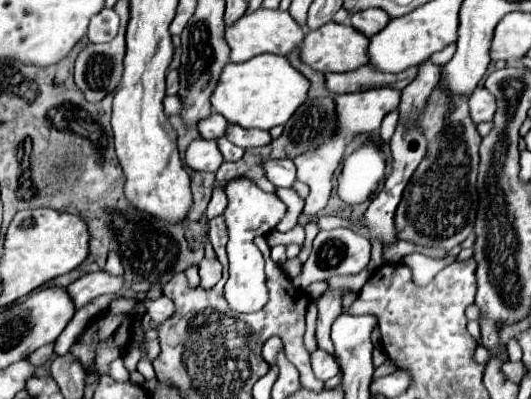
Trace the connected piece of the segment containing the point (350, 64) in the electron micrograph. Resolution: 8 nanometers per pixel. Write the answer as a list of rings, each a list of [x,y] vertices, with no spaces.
[[[331,21],[305,35],[305,41],[301,45],[301,59],[307,65],[311,65],[313,69],[323,71],[323,73],[331,73],[331,71],[345,73],[345,71],[353,71],[353,69],[359,69],[369,63],[367,47],[369,47],[369,37],[359,33],[351,25],[339,25],[339,23]]]

